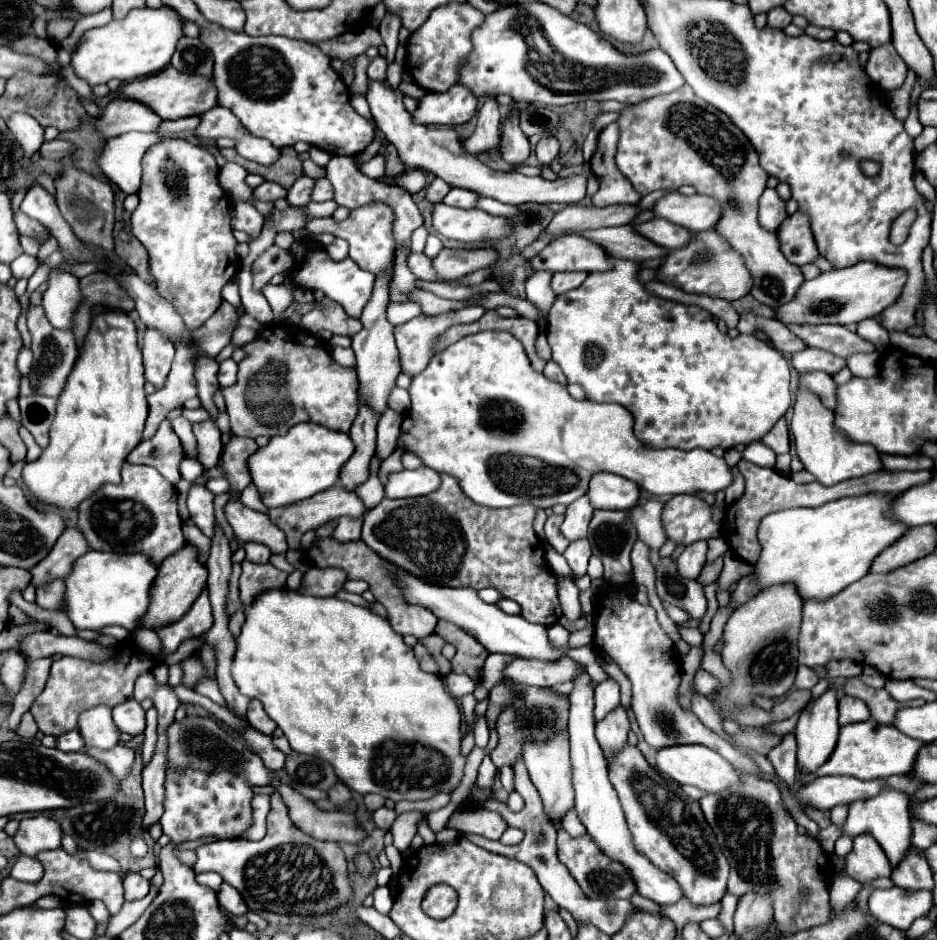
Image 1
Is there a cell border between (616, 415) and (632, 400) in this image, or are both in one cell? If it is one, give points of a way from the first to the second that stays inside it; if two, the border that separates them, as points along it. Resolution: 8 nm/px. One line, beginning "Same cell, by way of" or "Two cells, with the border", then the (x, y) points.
Two cells, with the border (585, 398), (594, 403), (615, 403), (625, 407), (633, 415), (634, 435), (647, 446), (652, 446), (653, 448), (673, 447), (682, 451), (696, 449)

